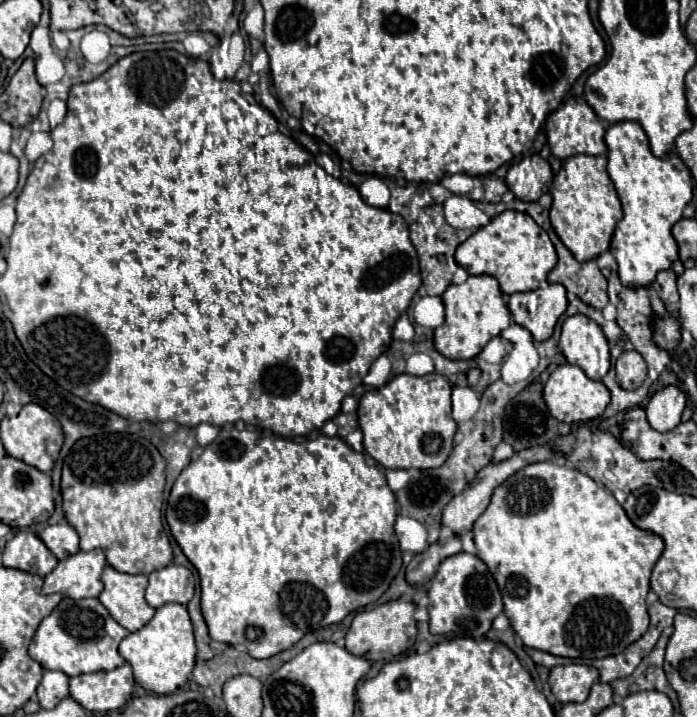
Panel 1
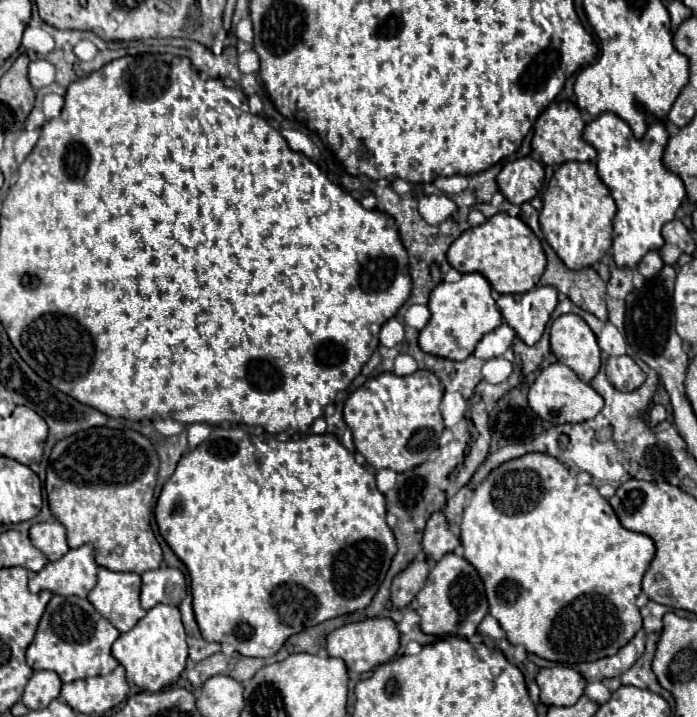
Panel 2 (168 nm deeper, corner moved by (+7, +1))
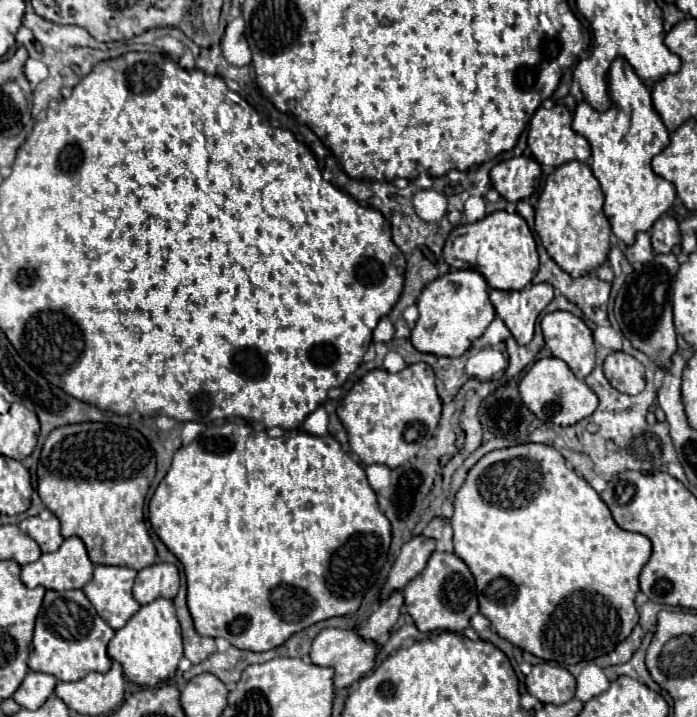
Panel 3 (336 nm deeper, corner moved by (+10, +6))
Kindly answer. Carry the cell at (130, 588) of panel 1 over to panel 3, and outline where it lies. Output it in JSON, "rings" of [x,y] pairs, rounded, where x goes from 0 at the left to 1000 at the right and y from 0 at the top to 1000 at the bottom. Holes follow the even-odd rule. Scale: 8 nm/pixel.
{"rings":[[[138,789],[135,806],[118,820],[135,851],[158,876],[175,876],[198,851],[201,842],[189,831],[195,795],[181,789]]]}

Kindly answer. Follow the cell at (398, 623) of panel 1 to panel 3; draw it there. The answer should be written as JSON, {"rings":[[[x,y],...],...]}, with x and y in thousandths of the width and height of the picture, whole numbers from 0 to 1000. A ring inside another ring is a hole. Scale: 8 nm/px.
{"rings":[[[465,876],[448,895],[445,923],[453,929],[479,932],[479,960],[499,960],[502,954],[508,954],[537,932],[539,909],[542,909],[542,898],[519,893],[508,879]]]}

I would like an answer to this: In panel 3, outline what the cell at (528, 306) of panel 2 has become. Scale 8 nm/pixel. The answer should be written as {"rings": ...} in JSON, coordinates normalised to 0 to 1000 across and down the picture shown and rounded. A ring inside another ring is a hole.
{"rings":[[[783,393],[760,396],[743,407],[703,404],[703,421],[712,432],[712,441],[723,446],[746,483],[763,474],[769,444],[789,424],[792,413],[792,399]]]}

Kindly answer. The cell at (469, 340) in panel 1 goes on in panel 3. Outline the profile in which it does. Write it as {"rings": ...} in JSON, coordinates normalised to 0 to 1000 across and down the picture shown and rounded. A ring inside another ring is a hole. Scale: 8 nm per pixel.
{"rings":[[[646,377],[643,382],[620,391],[608,399],[600,421],[603,444],[591,457],[591,483],[603,491],[626,497],[663,497],[683,471],[694,466],[712,435],[700,418],[700,396],[683,377]]]}

